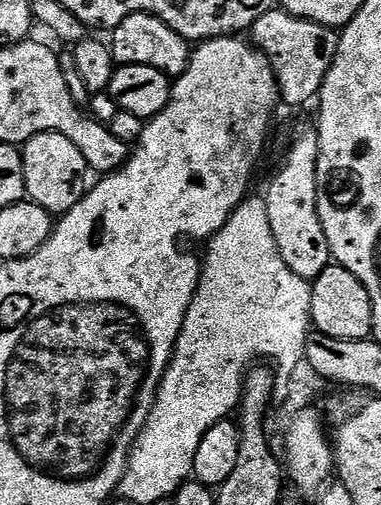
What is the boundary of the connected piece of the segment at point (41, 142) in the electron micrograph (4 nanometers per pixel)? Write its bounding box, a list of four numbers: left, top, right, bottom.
[21,132,92,214]

